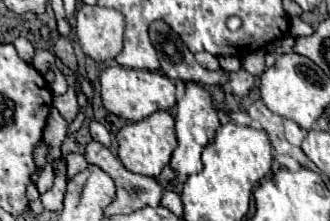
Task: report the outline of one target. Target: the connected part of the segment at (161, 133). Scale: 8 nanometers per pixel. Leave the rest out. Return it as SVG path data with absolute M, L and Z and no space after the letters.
M158 110L152 116L140 120L140 122L130 122L126 124L118 134L118 156L120 162L136 174L144 174L144 176L158 176L160 170L170 162L172 152L178 146L176 140L176 130L174 130L174 116L166 110Z

